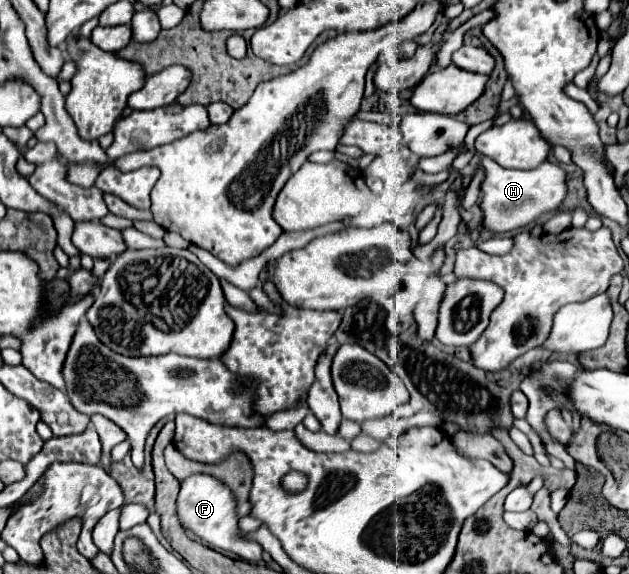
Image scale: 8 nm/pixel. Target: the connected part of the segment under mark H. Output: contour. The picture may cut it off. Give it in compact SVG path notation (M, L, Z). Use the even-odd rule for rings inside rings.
M482 155L480 163L484 167L484 181L482 181L482 201L480 209L484 213L484 225L494 233L504 233L512 229L520 229L540 217L546 211L558 209L562 199L566 197L566 173L554 163L542 163L536 169L506 169L500 167L490 157Z

